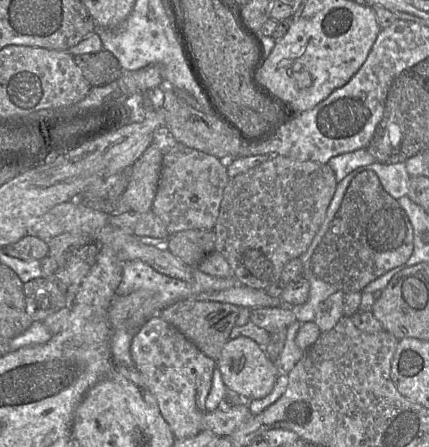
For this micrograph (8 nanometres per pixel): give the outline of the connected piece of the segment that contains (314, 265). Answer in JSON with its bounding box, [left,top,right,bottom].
[311,170,413,294]

